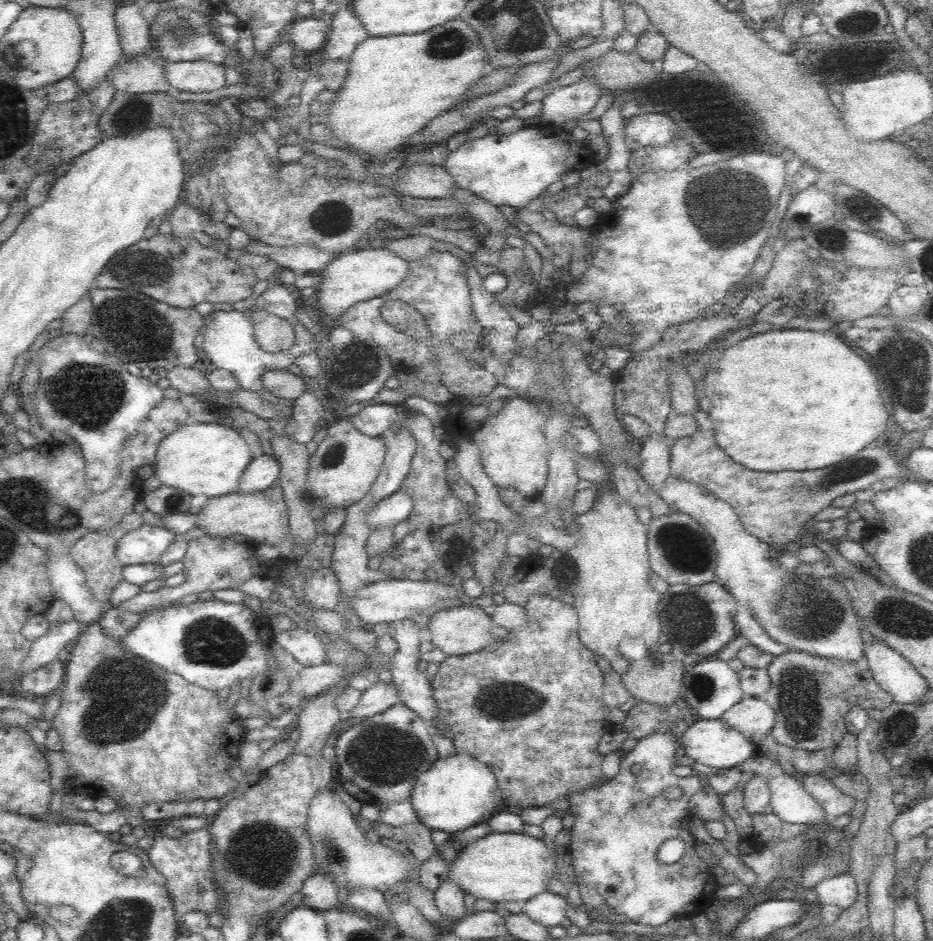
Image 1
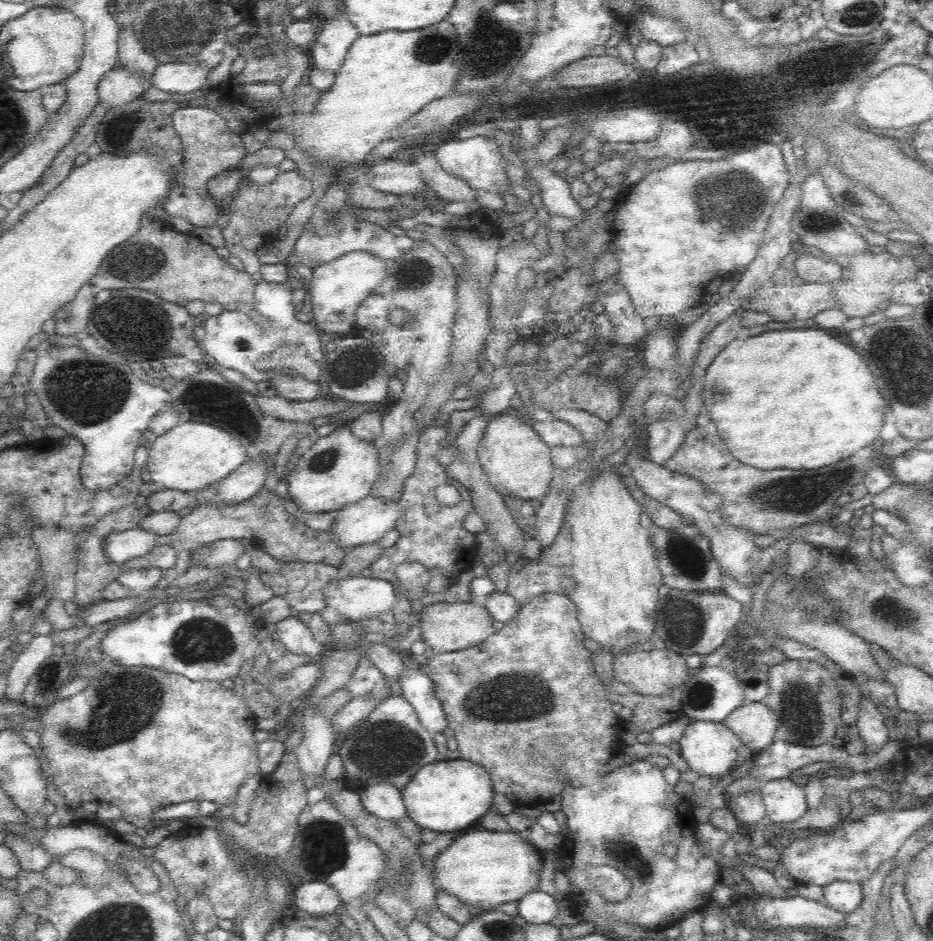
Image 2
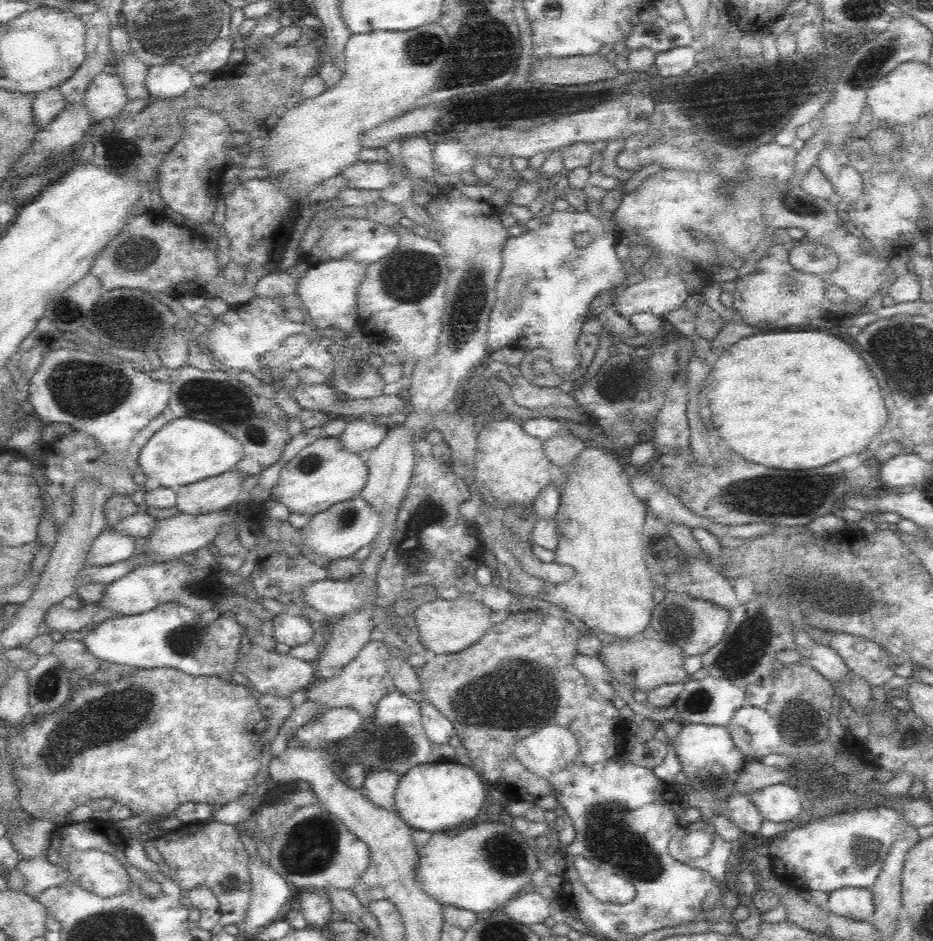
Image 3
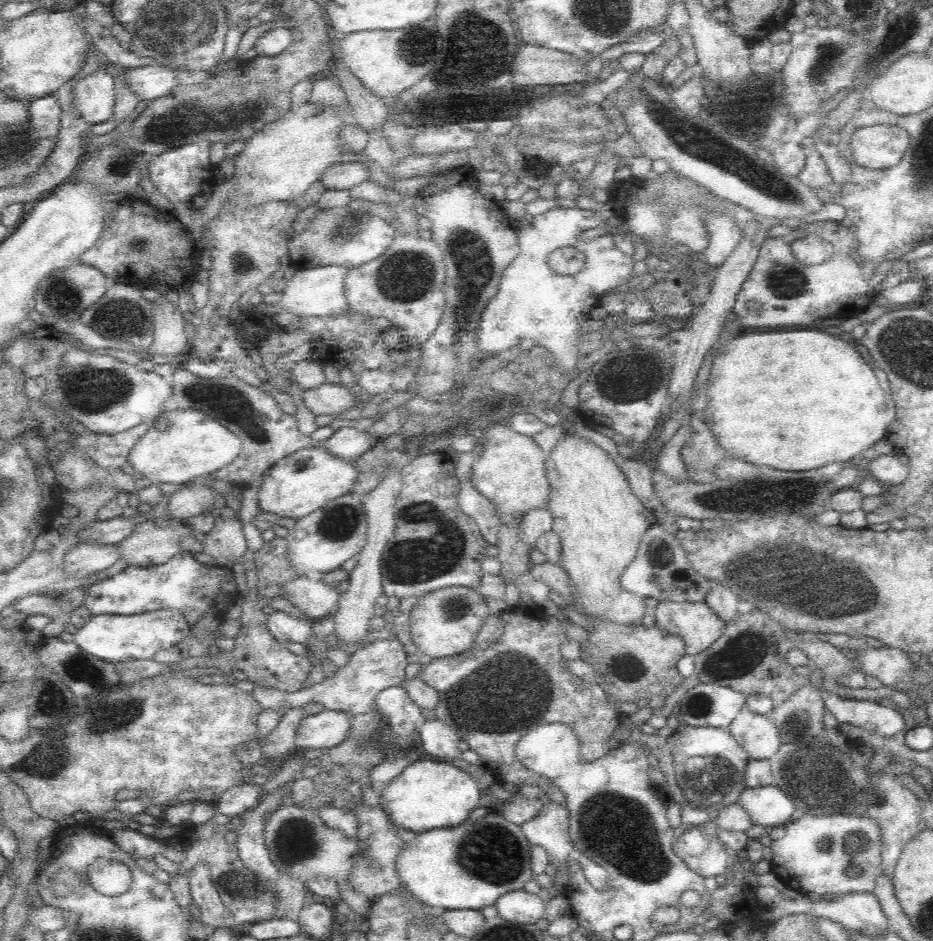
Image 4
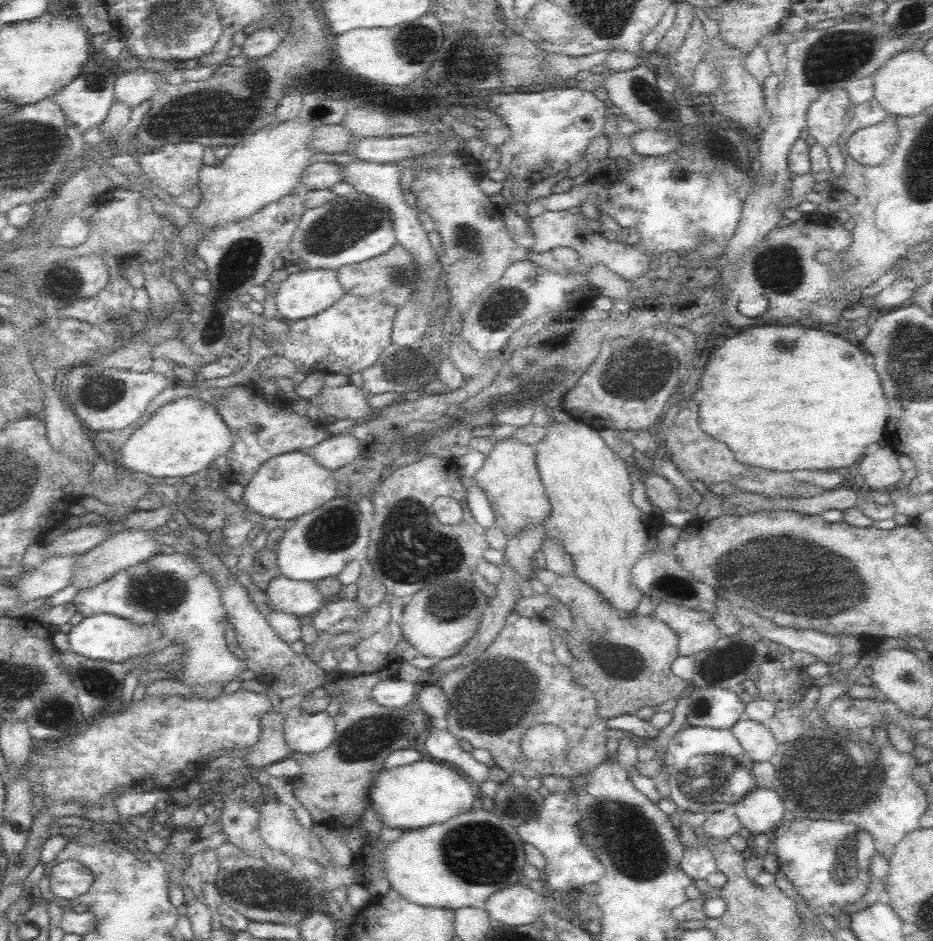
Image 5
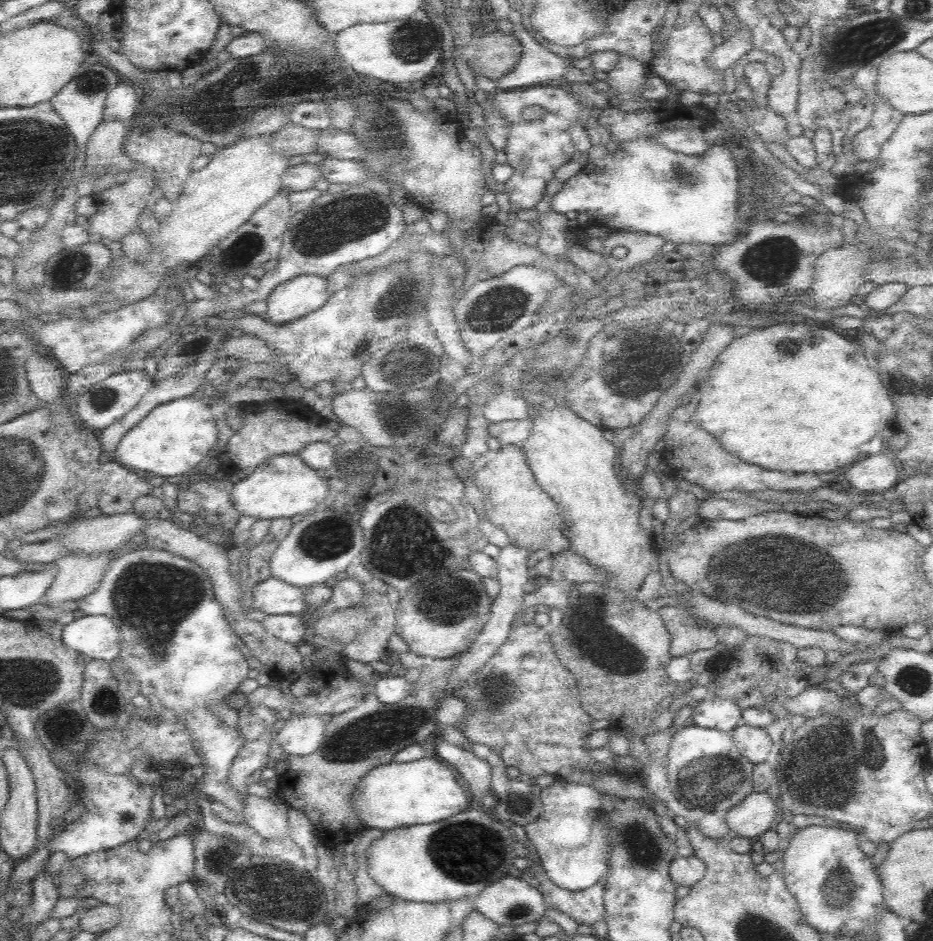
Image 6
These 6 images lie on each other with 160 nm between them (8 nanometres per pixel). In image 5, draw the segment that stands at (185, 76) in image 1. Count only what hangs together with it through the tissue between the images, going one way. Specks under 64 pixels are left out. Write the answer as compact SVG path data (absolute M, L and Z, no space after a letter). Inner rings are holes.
M126 72L115 78L114 100L130 108L150 100L156 90L156 79L148 72Z

